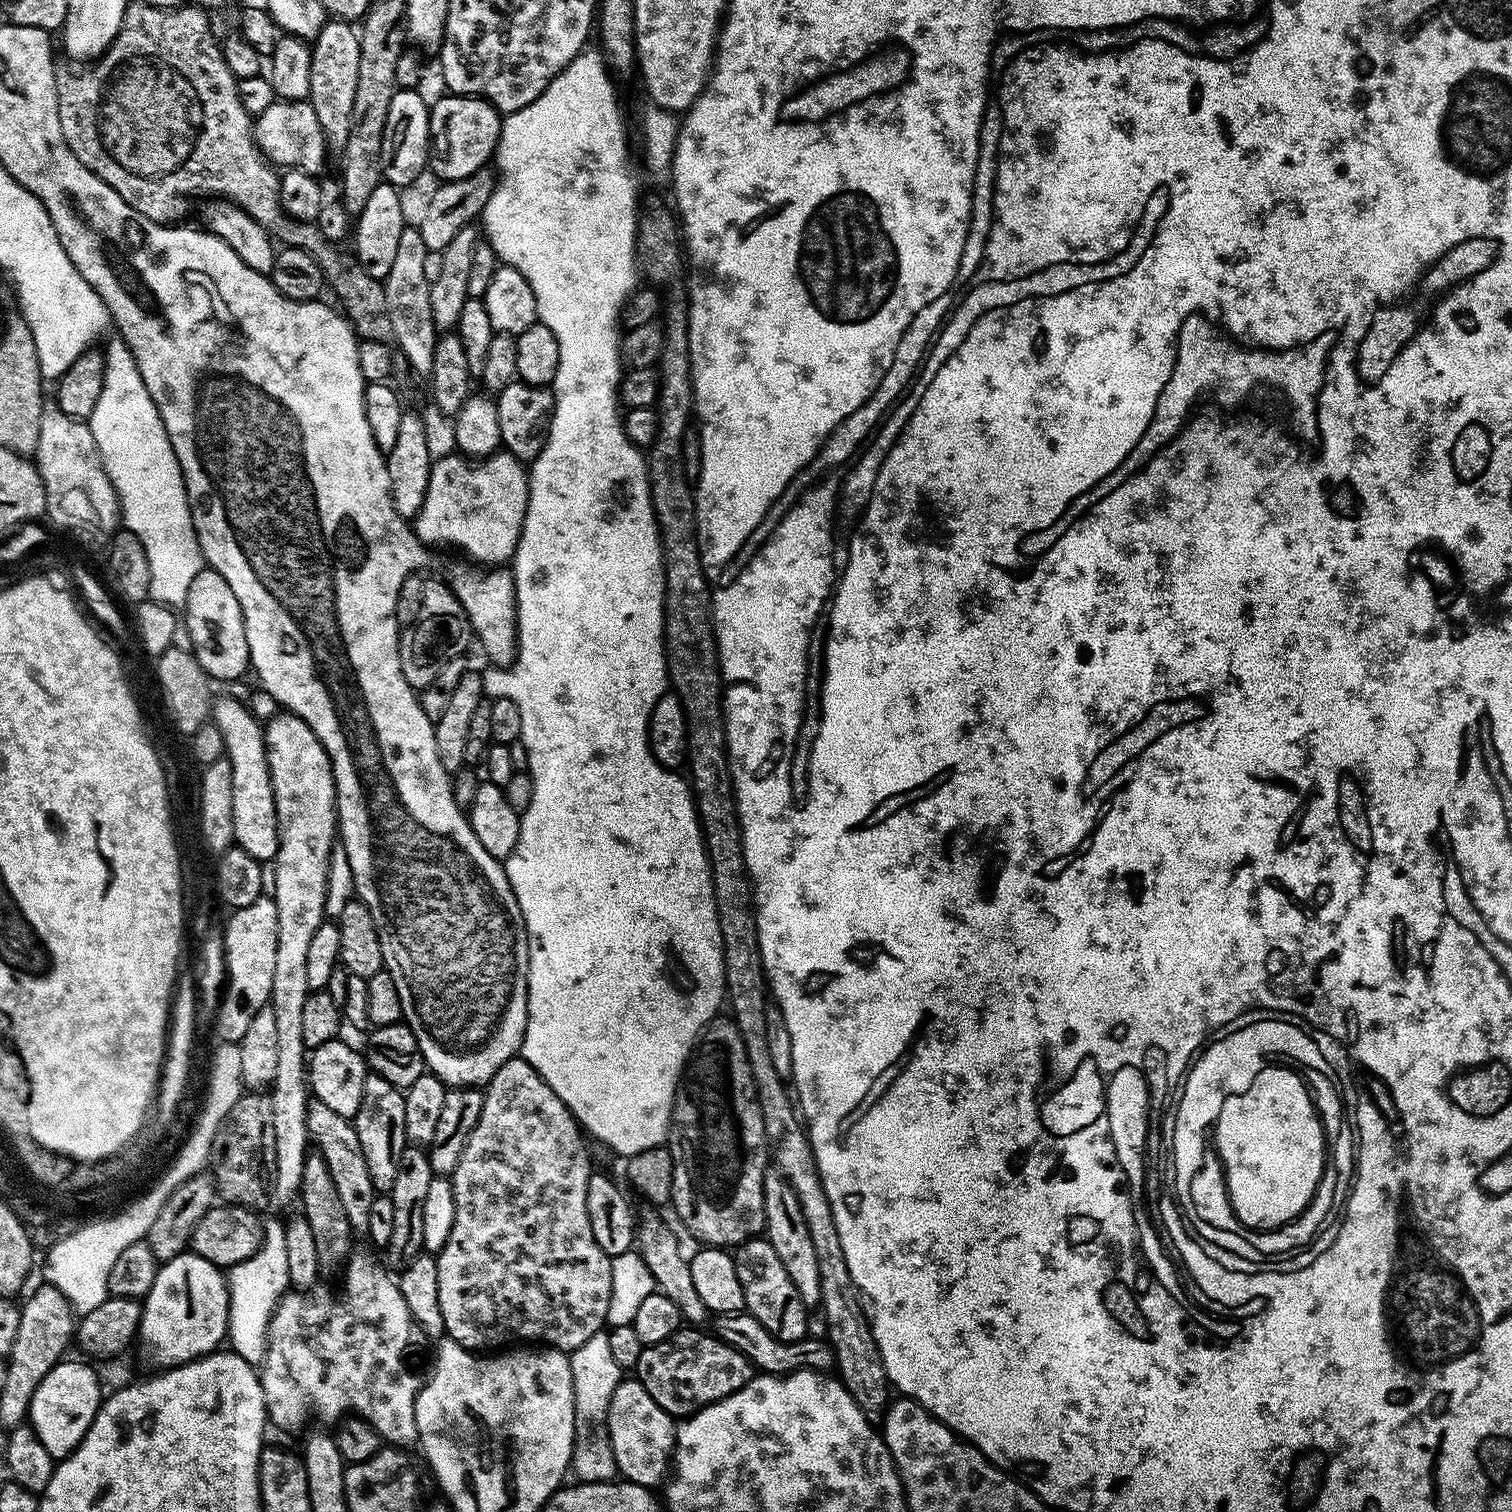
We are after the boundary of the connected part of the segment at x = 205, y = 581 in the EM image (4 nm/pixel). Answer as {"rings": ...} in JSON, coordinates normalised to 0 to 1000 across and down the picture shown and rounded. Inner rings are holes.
{"rings":[[[136,374],[126,385],[124,395],[120,403],[121,412],[127,423],[126,431],[130,438],[135,441],[141,450],[156,450],[165,442],[164,428],[163,427],[163,414],[160,409],[160,401],[157,401],[157,396],[155,396],[155,390],[152,390],[149,382],[141,376]]]}

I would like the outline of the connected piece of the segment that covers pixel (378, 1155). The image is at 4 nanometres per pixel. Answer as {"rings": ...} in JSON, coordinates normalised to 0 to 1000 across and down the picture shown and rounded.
{"rings":[[[244,710],[239,721],[239,731],[234,739],[237,755],[239,755],[239,763],[242,766],[242,774],[245,774],[246,784],[249,789],[259,789],[261,779],[263,779],[263,766],[269,759],[269,729],[267,722],[261,720],[255,713]]]}

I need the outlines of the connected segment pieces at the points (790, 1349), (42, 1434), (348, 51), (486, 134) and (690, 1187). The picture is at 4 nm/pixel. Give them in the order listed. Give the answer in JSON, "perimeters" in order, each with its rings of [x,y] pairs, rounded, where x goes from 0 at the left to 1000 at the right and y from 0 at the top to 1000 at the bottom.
{"perimeters":[[[[494,868],[477,870],[474,873],[473,883],[479,888],[487,892],[497,901],[507,909],[521,909],[523,907],[533,906],[546,907],[549,902],[549,890],[547,886],[538,886],[538,884],[518,888],[513,886],[500,872]]],[[[40,899],[33,909],[25,914],[25,919],[22,919],[19,931],[18,941],[22,948],[25,948],[25,954],[30,956],[30,962],[33,962],[37,967],[43,966],[54,954],[54,951],[57,951],[57,946],[60,946],[60,940],[62,940],[67,928],[66,913],[60,905],[62,903],[55,899],[45,899]]],[[[218,13],[206,30],[205,60],[204,68],[208,70],[210,81],[213,81],[218,101],[227,101],[234,78],[234,62],[237,60],[238,25],[236,19],[229,13]]],[[[294,62],[289,69],[285,69],[283,77],[284,78],[284,114],[292,116],[290,118],[292,120],[308,118],[326,105],[328,97],[331,94],[332,77],[322,66],[316,63]]],[[[470,675],[464,683],[464,690],[458,695],[450,718],[447,720],[443,744],[443,759],[446,766],[443,796],[447,798],[450,808],[466,824],[489,824],[501,819],[505,815],[505,776],[509,772],[509,759],[505,744],[507,733],[505,735],[503,731],[497,701],[486,675]]]]}

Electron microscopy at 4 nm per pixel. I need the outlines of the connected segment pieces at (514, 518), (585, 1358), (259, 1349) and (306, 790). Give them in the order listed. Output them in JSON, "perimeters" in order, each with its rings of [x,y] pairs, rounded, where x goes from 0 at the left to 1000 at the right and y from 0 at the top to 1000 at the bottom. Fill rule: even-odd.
{"perimeters":[[[[329,298],[325,302],[310,303],[306,300],[286,304],[284,319],[278,339],[274,343],[274,351],[278,360],[297,360],[305,362],[310,371],[317,374],[333,374],[341,366],[347,341],[349,337],[349,316],[347,308],[337,300]]],[[[397,880],[391,884],[390,887],[376,896],[378,911],[380,914],[380,943],[382,954],[378,958],[378,972],[384,981],[401,979],[408,976],[405,959],[399,950],[391,950],[392,943],[401,940],[403,925],[413,910],[413,906],[406,900],[401,880]],[[389,952],[389,952],[388,952]],[[388,953],[388,954],[386,954]]],[[[175,807],[175,821],[163,835],[150,839],[151,848],[151,883],[153,894],[167,903],[175,901],[177,890],[177,875],[183,861],[191,854],[190,838],[189,837],[188,808]]],[[[190,470],[183,470],[183,474],[180,474],[174,479],[175,490],[176,491],[176,501],[179,507],[179,517],[181,522],[181,533],[184,538],[184,546],[185,547],[185,559],[183,563],[183,568],[181,573],[183,577],[179,577],[179,582],[183,584],[183,590],[181,589],[181,595],[184,599],[184,628],[181,631],[181,652],[180,653],[180,661],[179,665],[181,668],[181,677],[184,681],[184,705],[181,708],[181,713],[179,718],[179,724],[180,726],[180,731],[181,731],[181,753],[183,753],[183,785],[181,786],[181,794],[184,797],[190,796],[196,793],[198,788],[198,782],[200,780],[200,774],[201,773],[201,766],[204,763],[205,755],[204,753],[204,729],[205,727],[205,720],[204,718],[204,710],[202,708],[202,694],[201,687],[200,687],[200,665],[202,665],[202,660],[204,657],[204,650],[202,649],[202,631],[205,629],[205,620],[208,620],[208,615],[210,615],[210,612],[215,610],[214,600],[216,599],[216,589],[217,588],[217,573],[218,573],[218,567],[220,562],[224,556],[224,543],[222,541],[222,518],[220,514],[220,505],[216,499],[216,496],[213,493],[213,491],[210,488],[210,485],[208,485],[208,483],[205,483],[205,480],[202,480],[202,478],[200,478],[200,475],[197,475],[194,472]]]]}

